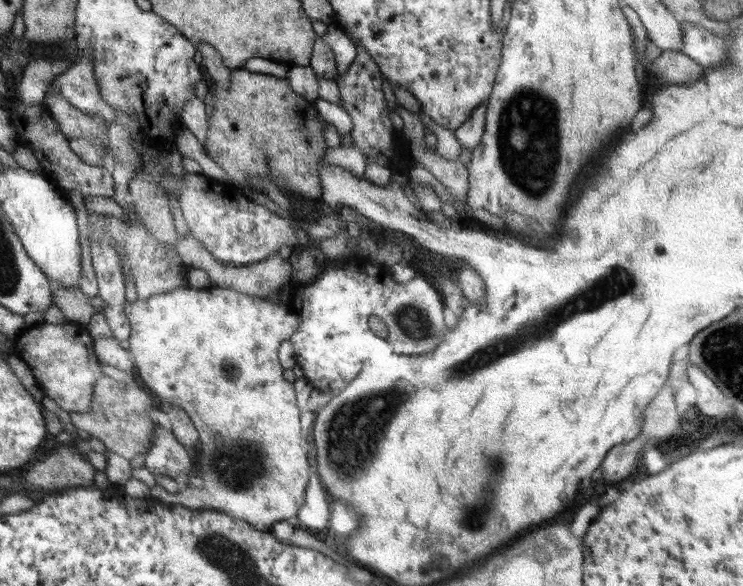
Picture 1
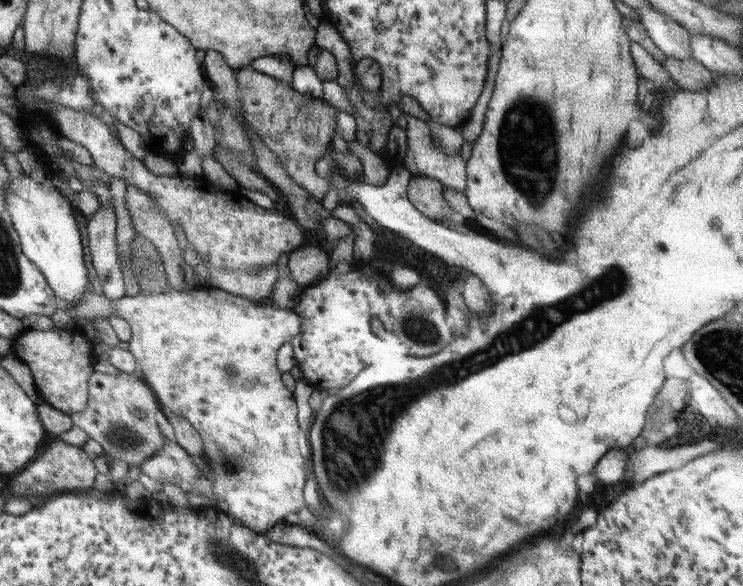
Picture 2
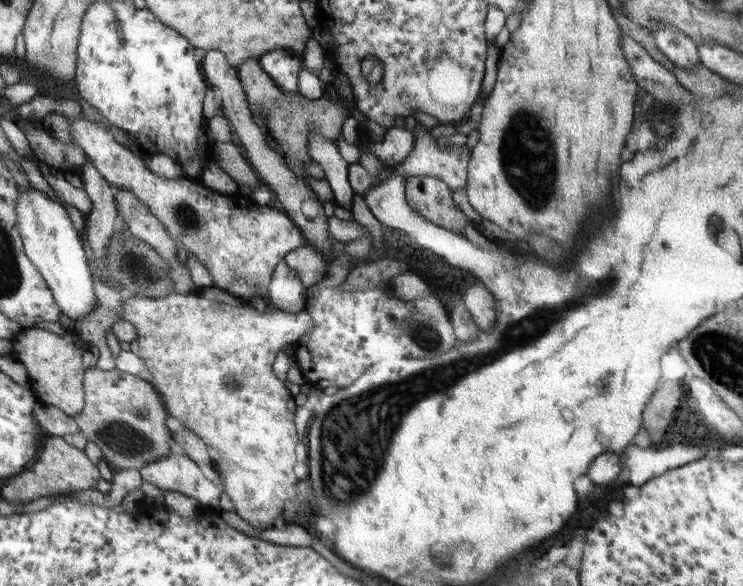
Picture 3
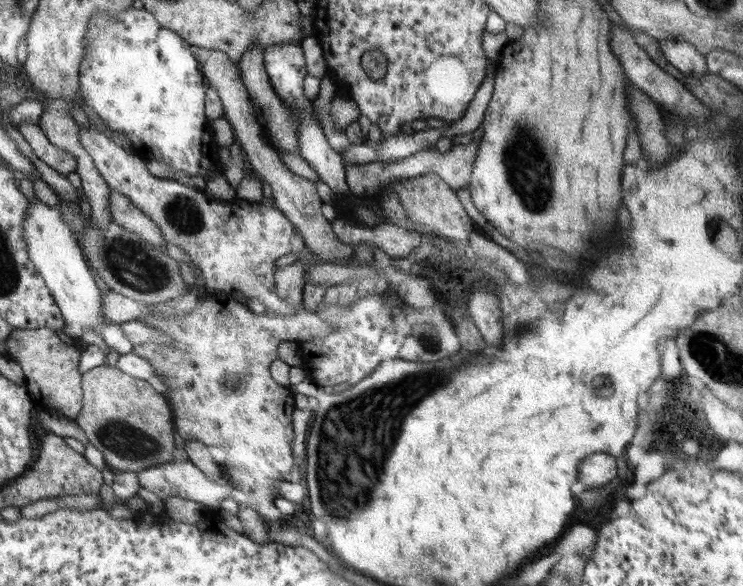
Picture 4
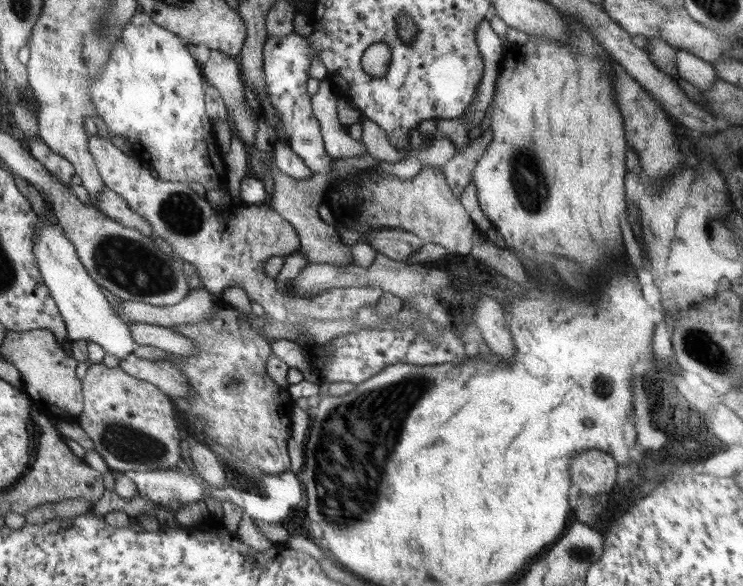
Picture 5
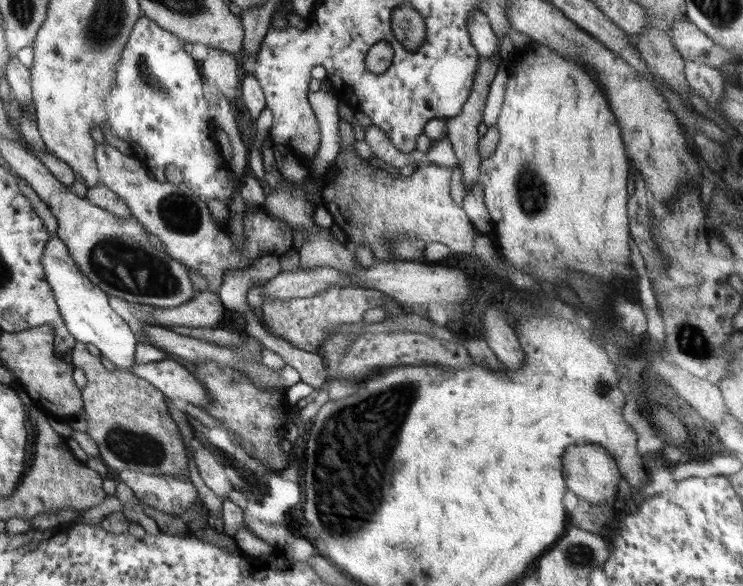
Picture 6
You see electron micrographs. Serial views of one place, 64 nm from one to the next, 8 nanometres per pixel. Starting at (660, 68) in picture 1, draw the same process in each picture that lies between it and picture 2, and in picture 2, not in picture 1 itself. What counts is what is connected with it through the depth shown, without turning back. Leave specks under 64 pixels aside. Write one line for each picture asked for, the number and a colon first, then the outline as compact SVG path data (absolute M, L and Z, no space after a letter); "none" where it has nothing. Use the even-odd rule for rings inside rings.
2: M665 56L665 60L659 64L669 74L669 80L673 80L673 84L679 86L679 90L699 92L703 90L703 86L709 86L709 82L713 82L715 78L713 72L709 72L703 64L699 64L693 58Z

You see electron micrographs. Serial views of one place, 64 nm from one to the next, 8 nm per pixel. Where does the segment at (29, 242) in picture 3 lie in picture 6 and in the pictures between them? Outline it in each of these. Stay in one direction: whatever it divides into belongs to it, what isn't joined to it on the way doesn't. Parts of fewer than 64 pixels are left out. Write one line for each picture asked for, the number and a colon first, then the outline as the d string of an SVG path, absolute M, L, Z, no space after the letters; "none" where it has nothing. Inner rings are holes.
4: M33 198L27 200L27 208L23 212L23 232L27 240L27 254L31 262L35 264L37 272L45 280L47 288L51 290L51 296L55 298L55 304L59 306L59 312L63 314L65 336L79 340L83 330L99 328L103 322L101 318L101 306L103 298L99 298L99 288L93 282L93 276L83 260L81 248L71 234L71 226L63 218L61 208L47 206L41 200Z
5: M45 212L37 214L37 224L33 228L33 254L37 268L51 292L51 300L55 300L55 306L59 308L63 316L63 324L67 328L67 340L75 342L77 346L87 344L89 340L99 344L103 352L115 356L117 360L125 360L125 356L135 350L135 340L129 336L127 324L115 316L115 312L109 310L107 298L101 294L101 288L91 278L87 268L83 266L75 244L65 236L65 230L53 222Z
6: M53 232L47 238L47 244L43 248L43 256L41 256L41 264L43 264L43 272L45 272L45 280L51 286L51 292L55 296L55 304L59 306L59 316L63 316L63 324L67 326L67 332L71 332L71 336L75 336L75 340L79 344L93 344L95 348L99 348L101 356L109 358L115 364L115 370L127 370L133 362L133 354L135 354L135 336L133 332L127 328L127 324L109 308L107 304L107 292L103 292L101 288L97 288L77 266L77 262L73 260L69 246Z

